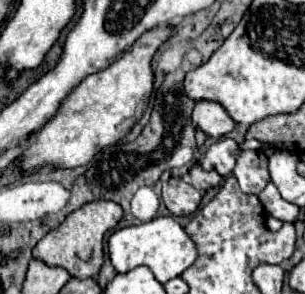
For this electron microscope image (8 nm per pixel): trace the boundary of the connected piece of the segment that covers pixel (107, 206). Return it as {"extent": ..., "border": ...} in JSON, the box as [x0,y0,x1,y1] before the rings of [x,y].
{"extent":[32,200,122,278],"border":[[[96,200],[84,204],[80,210],[66,216],[66,220],[56,228],[50,230],[32,250],[36,260],[42,260],[46,266],[60,266],[74,278],[96,278],[102,262],[104,262],[104,234],[112,230],[122,218],[122,208],[110,200]]]}

